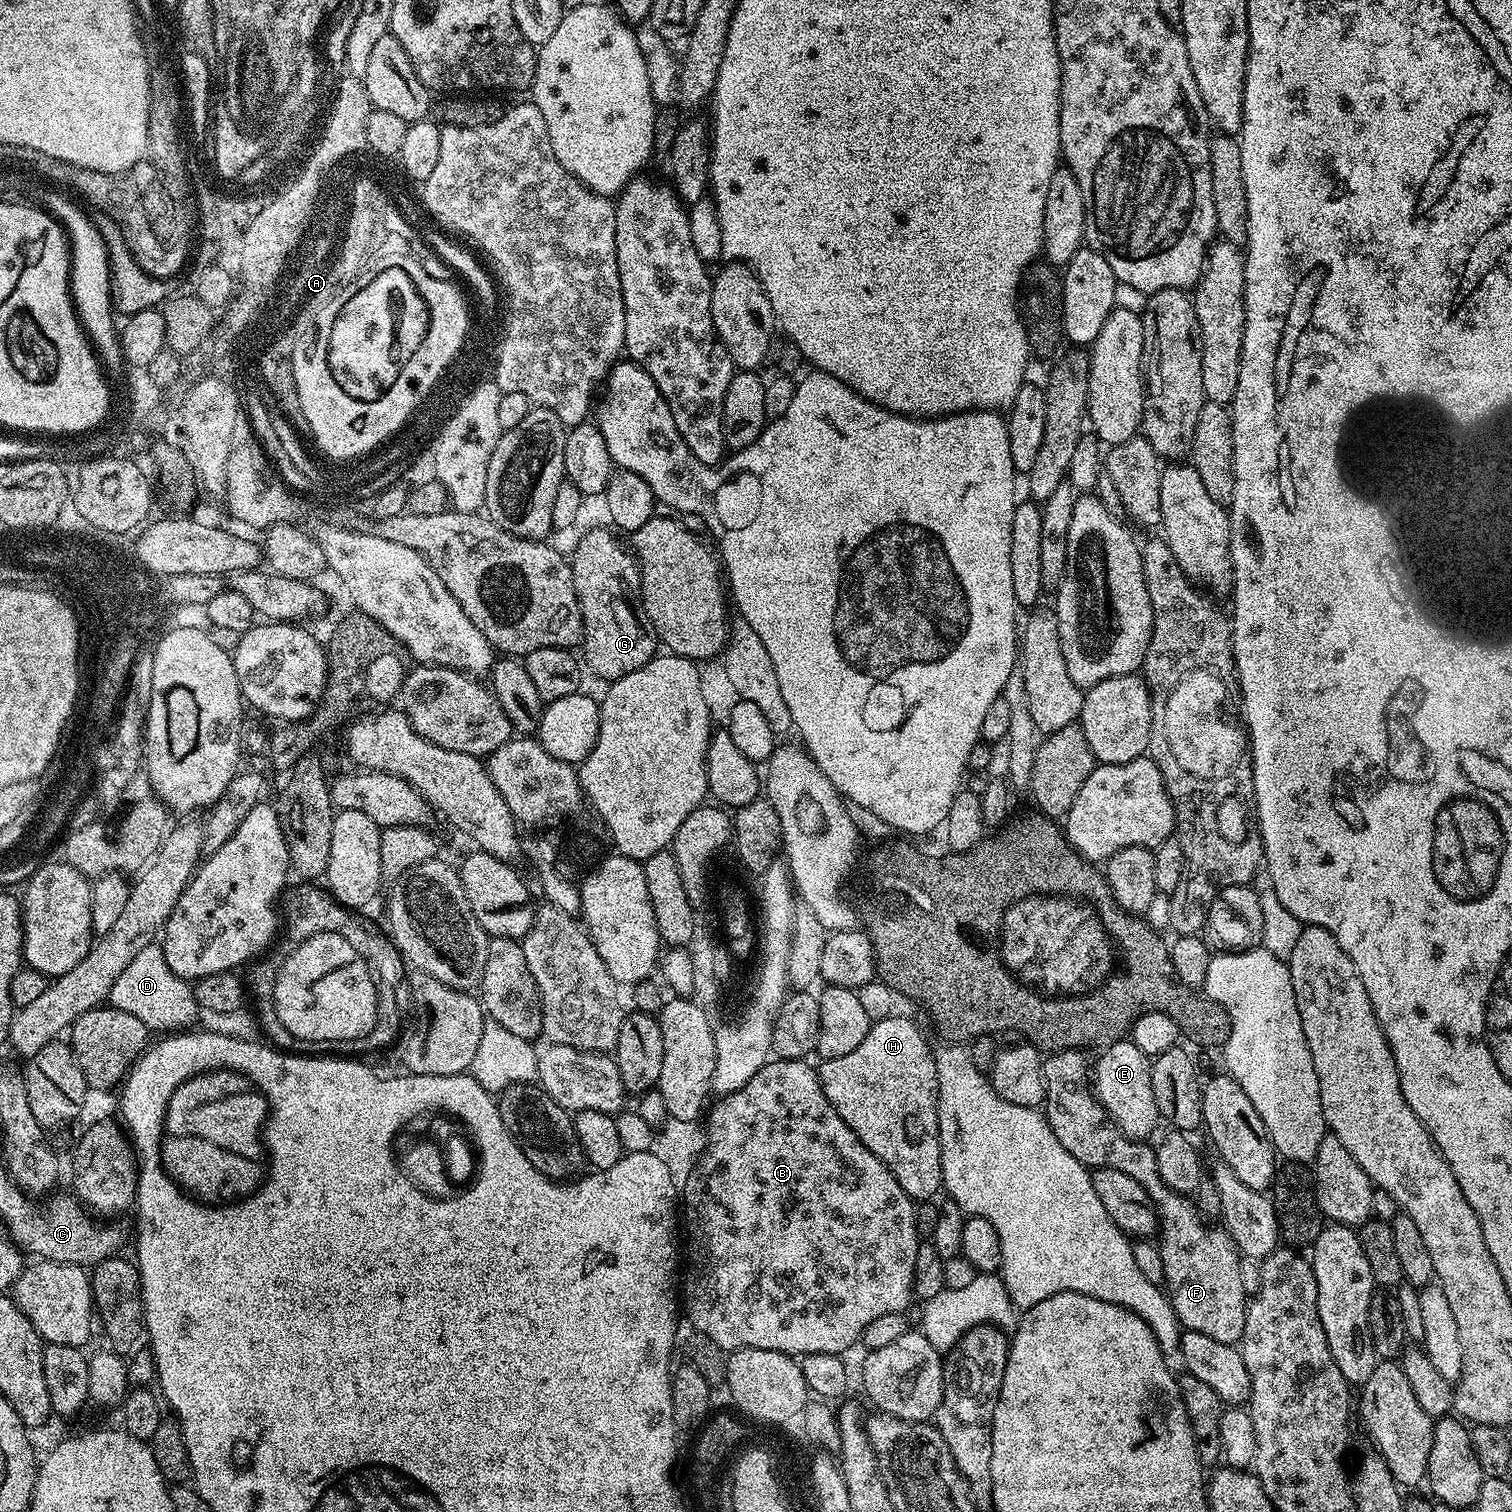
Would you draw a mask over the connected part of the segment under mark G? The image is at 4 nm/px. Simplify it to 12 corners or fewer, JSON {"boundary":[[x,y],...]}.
{"boundary":[[608,528],[570,552],[582,660],[604,682],[658,652],[640,565]]}

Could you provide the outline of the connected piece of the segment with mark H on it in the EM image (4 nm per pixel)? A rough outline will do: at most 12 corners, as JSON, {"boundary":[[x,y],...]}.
{"boundary":[[871,1021],[822,1094],[913,1202],[944,1183],[933,1045]]}

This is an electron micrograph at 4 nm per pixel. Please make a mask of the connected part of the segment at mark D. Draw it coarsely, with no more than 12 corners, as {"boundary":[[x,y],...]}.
{"boundary":[[153,942],[118,976],[111,1007],[149,1031],[191,1029],[189,981]]}

